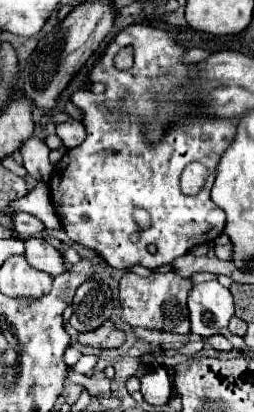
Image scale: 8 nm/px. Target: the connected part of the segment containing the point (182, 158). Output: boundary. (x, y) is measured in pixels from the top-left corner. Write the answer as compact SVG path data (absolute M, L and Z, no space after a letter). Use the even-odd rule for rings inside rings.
M127 26L89 74L89 82L105 84L105 92L93 96L85 89L71 96L71 102L83 112L81 122L87 138L67 150L57 162L49 180L51 204L73 242L97 250L107 264L119 270L129 270L135 264L155 270L171 264L175 258L187 254L191 246L213 242L225 228L225 212L213 204L209 192L217 160L235 136L235 122L211 114L183 114L165 128L165 134L155 144L147 142L145 124L141 122L141 118L153 120L159 108L171 106L177 92L193 88L191 76L197 72L197 66L181 62L185 52L169 30ZM125 46L133 48L135 66L131 70L117 70L113 58ZM191 162L201 162L209 170L209 178L195 196L183 194L179 186L183 168ZM139 208L151 214L151 226L145 230L133 218L133 212ZM149 244L157 248L155 254L147 250Z

